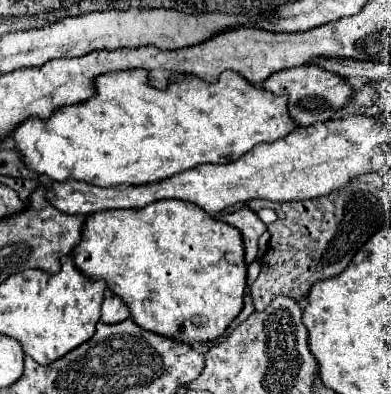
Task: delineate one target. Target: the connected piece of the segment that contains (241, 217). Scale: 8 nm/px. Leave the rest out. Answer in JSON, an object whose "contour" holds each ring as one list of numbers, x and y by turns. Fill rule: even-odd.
{"contour":[[243,207,235,213,229,213,223,217,225,223,237,227,243,233,243,243,245,243,245,261,251,263,257,257,259,251,259,237,267,231,267,225,257,217,255,211,251,211,249,207]]}

